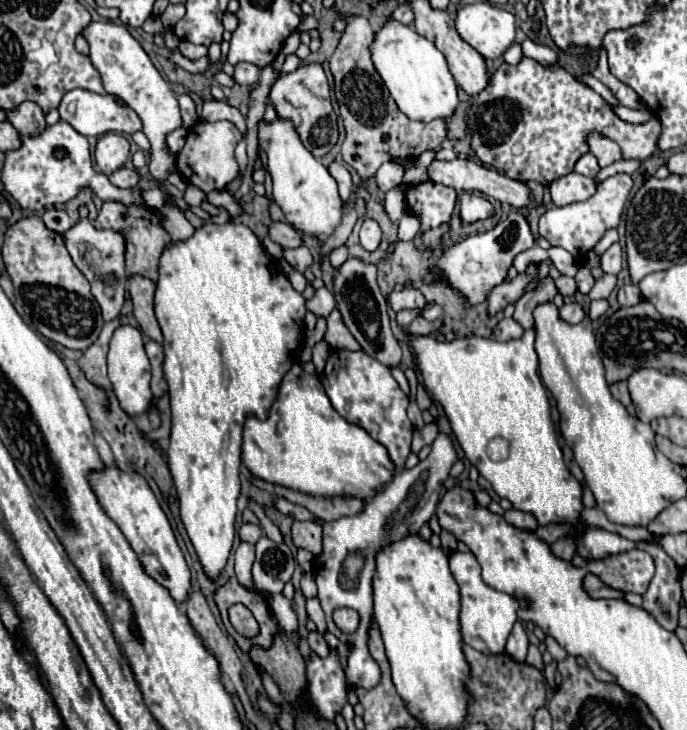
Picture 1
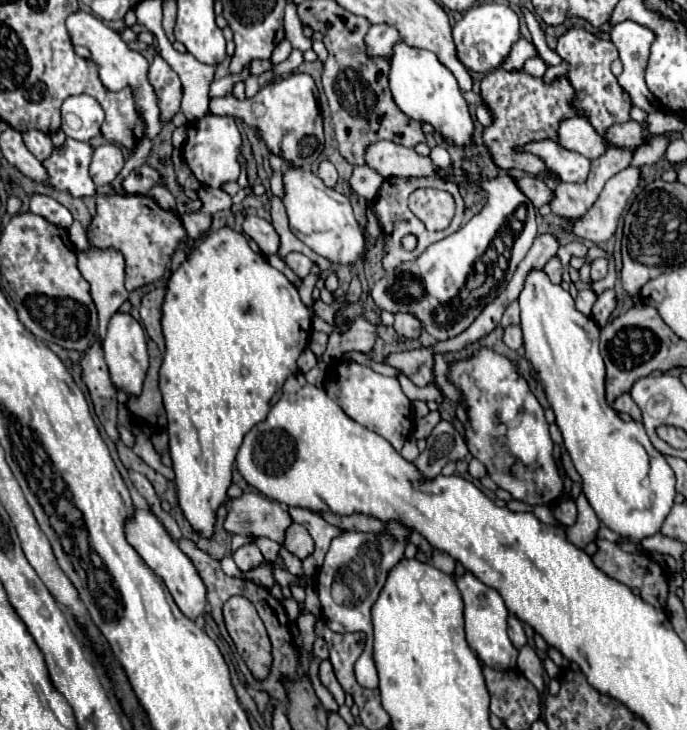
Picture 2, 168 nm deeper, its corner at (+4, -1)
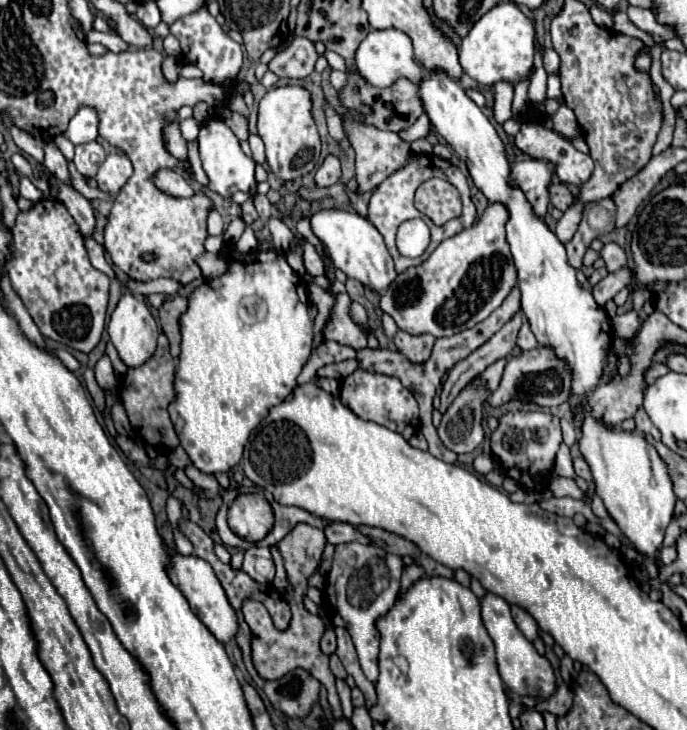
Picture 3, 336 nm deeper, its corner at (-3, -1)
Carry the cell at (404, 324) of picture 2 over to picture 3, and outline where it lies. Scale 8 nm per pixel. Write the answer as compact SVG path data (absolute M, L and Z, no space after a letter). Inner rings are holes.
M398 331L394 337L394 345L396 349L410 361L410 363L424 363L428 361L432 347L434 347L434 337L432 335L420 335L420 337L412 337L404 331Z

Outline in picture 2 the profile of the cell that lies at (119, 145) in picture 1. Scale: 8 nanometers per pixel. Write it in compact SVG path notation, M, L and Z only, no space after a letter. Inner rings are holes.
M103 143L93 151L93 161L89 169L91 179L95 181L95 185L113 183L115 177L121 173L123 163L125 159L123 159L121 147L115 143Z

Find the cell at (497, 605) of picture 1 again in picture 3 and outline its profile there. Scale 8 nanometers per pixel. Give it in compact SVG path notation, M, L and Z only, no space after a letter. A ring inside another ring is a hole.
M486 593L486 597L482 599L482 619L484 619L484 625L486 625L490 637L496 645L498 669L500 669L500 677L506 683L506 687L516 695L526 695L526 697L536 697L536 699L550 699L556 691L554 669L552 669L550 661L534 649L532 641L528 641L520 633L518 625L514 623L514 619L510 615L508 603L502 597Z

